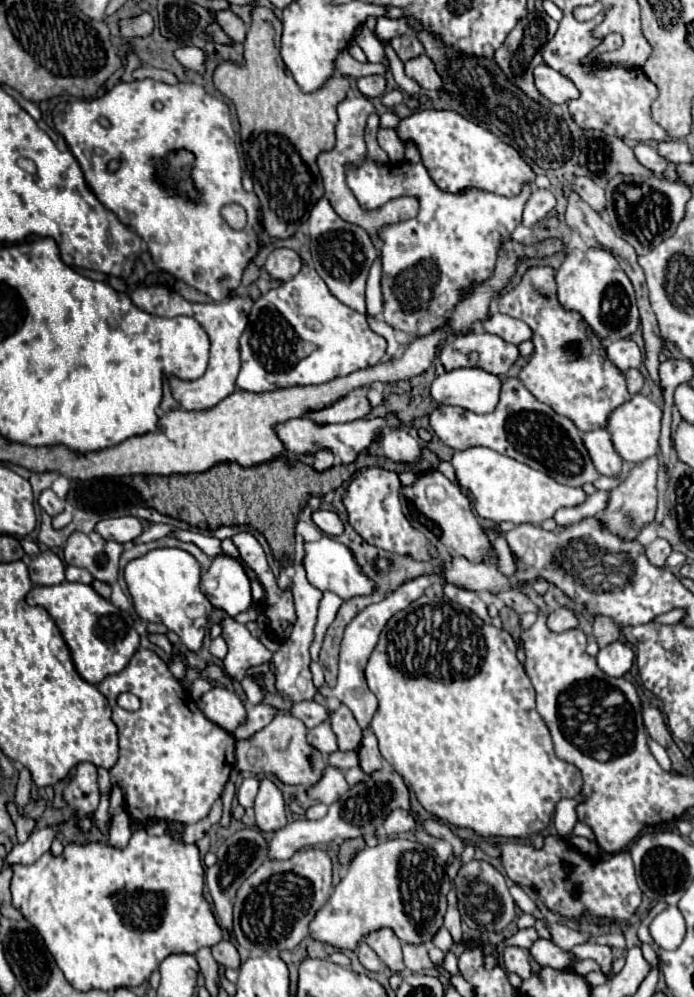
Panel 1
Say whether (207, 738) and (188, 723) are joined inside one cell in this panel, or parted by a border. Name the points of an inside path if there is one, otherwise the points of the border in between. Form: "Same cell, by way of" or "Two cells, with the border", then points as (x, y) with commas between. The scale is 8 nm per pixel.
Same cell, by way of (193, 738)

